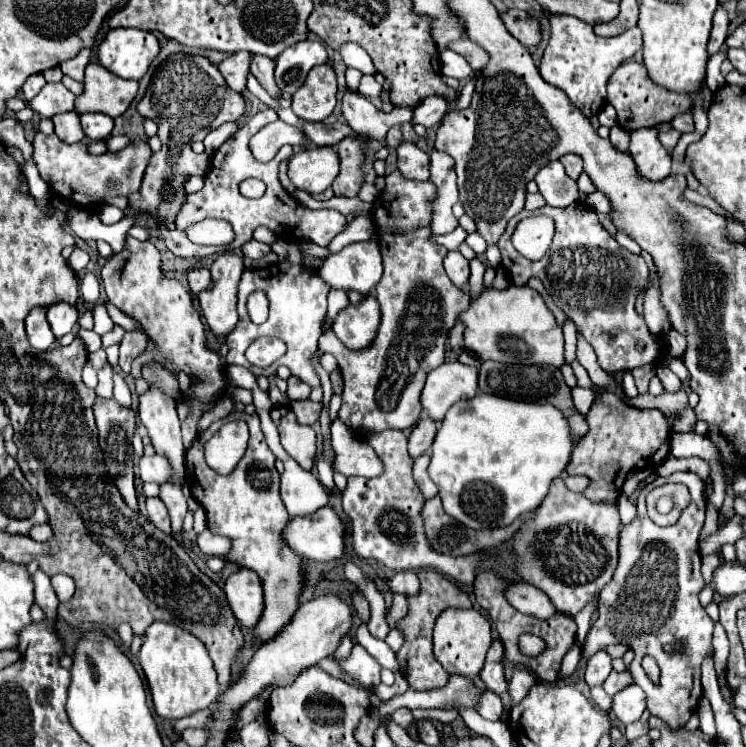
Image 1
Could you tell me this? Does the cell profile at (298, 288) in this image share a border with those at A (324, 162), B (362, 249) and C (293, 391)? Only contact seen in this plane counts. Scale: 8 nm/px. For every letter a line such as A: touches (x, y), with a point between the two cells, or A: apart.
A: apart
B: touches (322, 278)
C: touches (302, 380)

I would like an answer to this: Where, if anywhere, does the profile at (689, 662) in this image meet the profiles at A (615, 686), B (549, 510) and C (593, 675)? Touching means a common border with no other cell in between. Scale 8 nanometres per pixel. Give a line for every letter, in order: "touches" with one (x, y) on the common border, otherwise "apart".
A: touches (632, 675)
B: touches (616, 564)
C: touches (595, 653)

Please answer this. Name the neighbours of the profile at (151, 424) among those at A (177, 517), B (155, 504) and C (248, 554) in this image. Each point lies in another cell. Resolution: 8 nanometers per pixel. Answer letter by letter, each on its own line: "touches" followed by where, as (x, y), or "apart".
A: touches (175, 483)
B: apart
C: touches (184, 466)

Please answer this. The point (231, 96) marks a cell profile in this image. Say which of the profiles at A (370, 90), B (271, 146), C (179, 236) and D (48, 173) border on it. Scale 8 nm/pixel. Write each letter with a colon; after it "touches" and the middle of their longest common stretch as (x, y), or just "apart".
A: apart
B: apart
C: touches (177, 215)
D: touches (142, 176)

